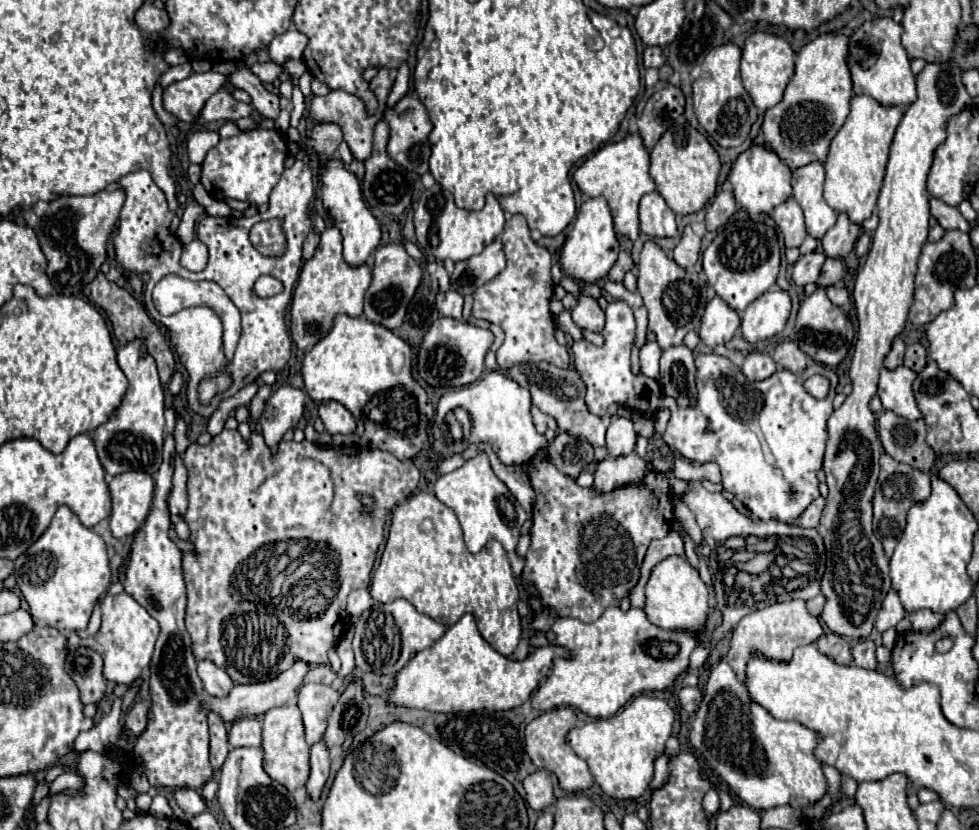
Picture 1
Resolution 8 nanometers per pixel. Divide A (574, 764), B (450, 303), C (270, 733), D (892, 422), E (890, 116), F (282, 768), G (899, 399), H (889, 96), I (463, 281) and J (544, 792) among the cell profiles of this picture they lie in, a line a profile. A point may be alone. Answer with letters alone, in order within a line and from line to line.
A
B
C F
D
E
G
H
I
J

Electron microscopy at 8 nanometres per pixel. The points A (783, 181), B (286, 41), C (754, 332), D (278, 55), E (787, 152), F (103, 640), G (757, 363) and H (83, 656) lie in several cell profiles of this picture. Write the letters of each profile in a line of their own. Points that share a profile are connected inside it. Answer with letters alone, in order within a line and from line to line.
A
B D
C
E
F
G
H

